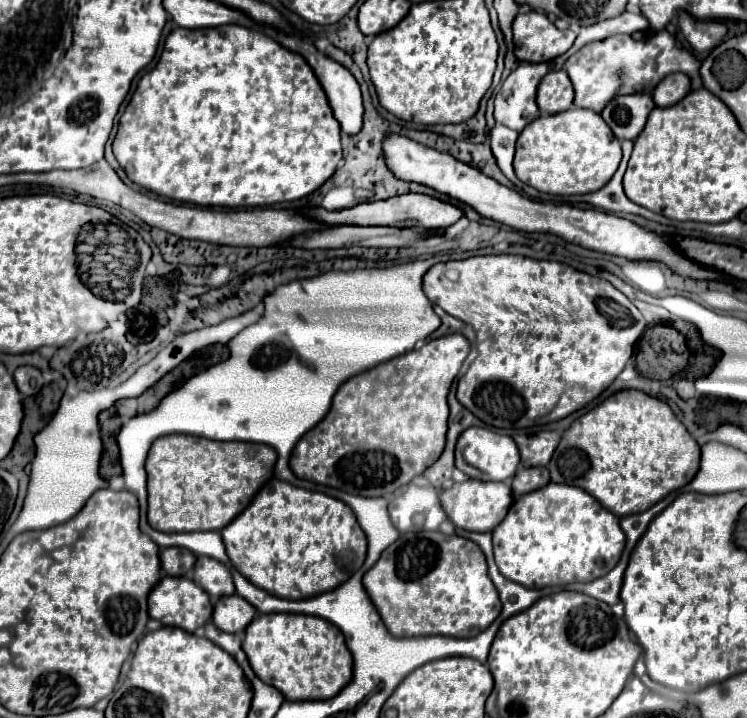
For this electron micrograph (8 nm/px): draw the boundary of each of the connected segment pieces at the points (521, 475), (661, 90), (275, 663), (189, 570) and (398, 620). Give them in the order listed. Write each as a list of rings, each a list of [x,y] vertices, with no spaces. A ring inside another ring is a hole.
[[[523,468],[513,478],[511,486],[515,494],[529,494],[533,490],[539,490],[551,482],[547,468]]]
[[[669,74],[653,90],[653,100],[661,108],[673,106],[681,98],[685,98],[689,94],[689,90],[691,90],[691,78],[687,78],[687,74]]]
[[[259,614],[245,630],[243,650],[253,672],[291,702],[329,700],[337,696],[353,676],[353,658],[341,630],[317,616]]]
[[[163,548],[161,550],[161,566],[167,576],[193,576],[197,556],[187,548]]]
[[[405,532],[379,562],[365,572],[363,586],[393,636],[457,636],[481,634],[501,612],[499,594],[487,574],[481,548],[457,534]]]

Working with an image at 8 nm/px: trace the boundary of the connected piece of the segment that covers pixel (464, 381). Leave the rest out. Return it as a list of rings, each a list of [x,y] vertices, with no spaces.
[[[501,254],[501,256],[475,256],[475,258],[467,258],[467,260],[441,262],[441,264],[435,264],[425,274],[423,290],[425,290],[427,298],[433,304],[441,306],[447,314],[463,320],[465,324],[471,324],[473,330],[477,332],[479,356],[467,368],[467,372],[459,378],[457,400],[469,412],[473,412],[479,420],[483,420],[485,424],[495,426],[495,428],[531,428],[531,426],[541,426],[541,424],[549,424],[549,422],[561,420],[561,418],[565,418],[565,416],[585,408],[589,402],[593,402],[621,374],[621,370],[625,368],[625,364],[633,356],[635,342],[639,340],[639,336],[647,328],[647,322],[641,316],[641,312],[635,308],[635,304],[625,294],[621,294],[613,284],[609,284],[603,278],[589,276],[585,272],[573,270],[571,266],[565,266],[565,264],[559,264],[559,262],[551,262],[551,260],[533,260],[533,258],[525,258],[525,256]]]

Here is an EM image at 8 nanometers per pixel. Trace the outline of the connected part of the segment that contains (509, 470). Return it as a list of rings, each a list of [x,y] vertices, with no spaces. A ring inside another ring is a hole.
[[[467,428],[455,448],[455,466],[469,478],[483,482],[509,482],[519,466],[519,450],[511,436],[497,434],[487,428]]]

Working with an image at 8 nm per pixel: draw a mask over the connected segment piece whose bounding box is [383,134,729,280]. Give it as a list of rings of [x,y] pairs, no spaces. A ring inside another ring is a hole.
[[[385,134],[383,154],[385,154],[385,164],[389,166],[389,172],[395,174],[395,178],[429,186],[439,194],[445,194],[449,198],[455,198],[455,200],[471,206],[479,216],[501,222],[509,228],[523,230],[523,232],[557,234],[573,244],[583,246],[583,248],[623,256],[627,260],[659,260],[659,262],[667,264],[669,268],[673,268],[677,274],[689,276],[695,280],[715,280],[715,278],[729,280],[725,274],[713,272],[709,268],[701,268],[699,264],[695,264],[693,260],[683,256],[671,242],[667,242],[667,238],[663,238],[655,232],[649,232],[625,218],[619,218],[615,214],[605,214],[599,210],[581,210],[581,208],[573,208],[567,204],[545,204],[545,202],[529,200],[529,198],[521,196],[519,192],[515,192],[513,188],[507,188],[507,186],[495,182],[493,178],[485,176],[481,170],[475,170],[445,152],[421,146],[421,144],[413,142],[411,138],[405,138],[399,134]]]

